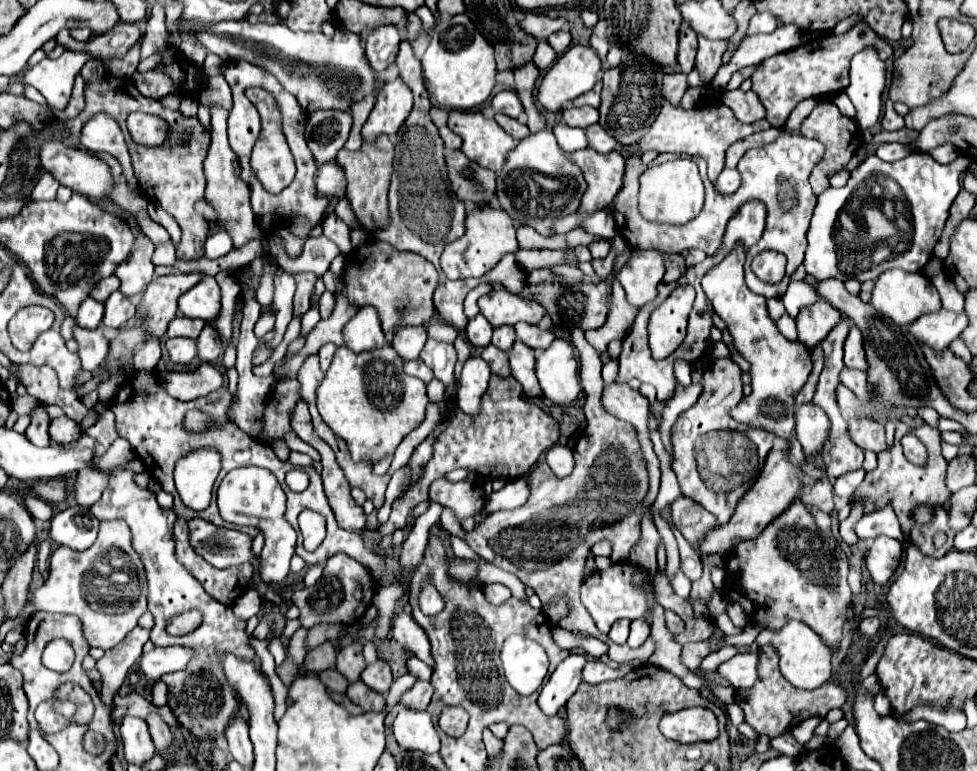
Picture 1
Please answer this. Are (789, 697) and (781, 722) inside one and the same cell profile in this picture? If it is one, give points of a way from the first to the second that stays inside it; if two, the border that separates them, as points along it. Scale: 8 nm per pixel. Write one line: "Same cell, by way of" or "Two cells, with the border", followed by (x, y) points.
Same cell, by way of (778, 706)

